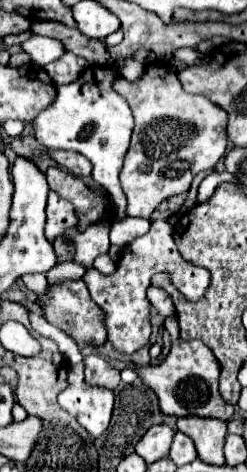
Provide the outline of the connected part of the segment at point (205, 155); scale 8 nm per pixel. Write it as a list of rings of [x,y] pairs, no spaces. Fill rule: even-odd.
[[[154,62],[146,66],[142,80],[128,82],[124,78],[114,80],[114,90],[128,102],[134,116],[134,132],[130,138],[130,148],[124,158],[124,168],[120,172],[120,186],[128,198],[128,216],[150,218],[150,214],[162,200],[188,192],[192,178],[208,168],[214,168],[226,150],[226,122],[228,116],[222,108],[212,106],[204,96],[186,94],[180,88],[178,76],[168,70],[164,62]]]

